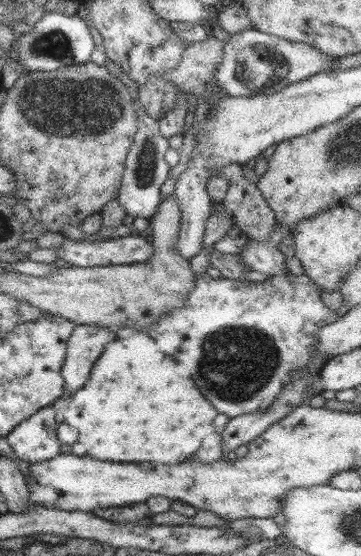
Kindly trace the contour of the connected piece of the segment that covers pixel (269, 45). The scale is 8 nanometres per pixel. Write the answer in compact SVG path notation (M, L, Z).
M251 28L230 34L230 40L222 43L221 61L213 70L213 77L227 96L274 94L292 83L329 71L333 60L306 43L287 41Z

